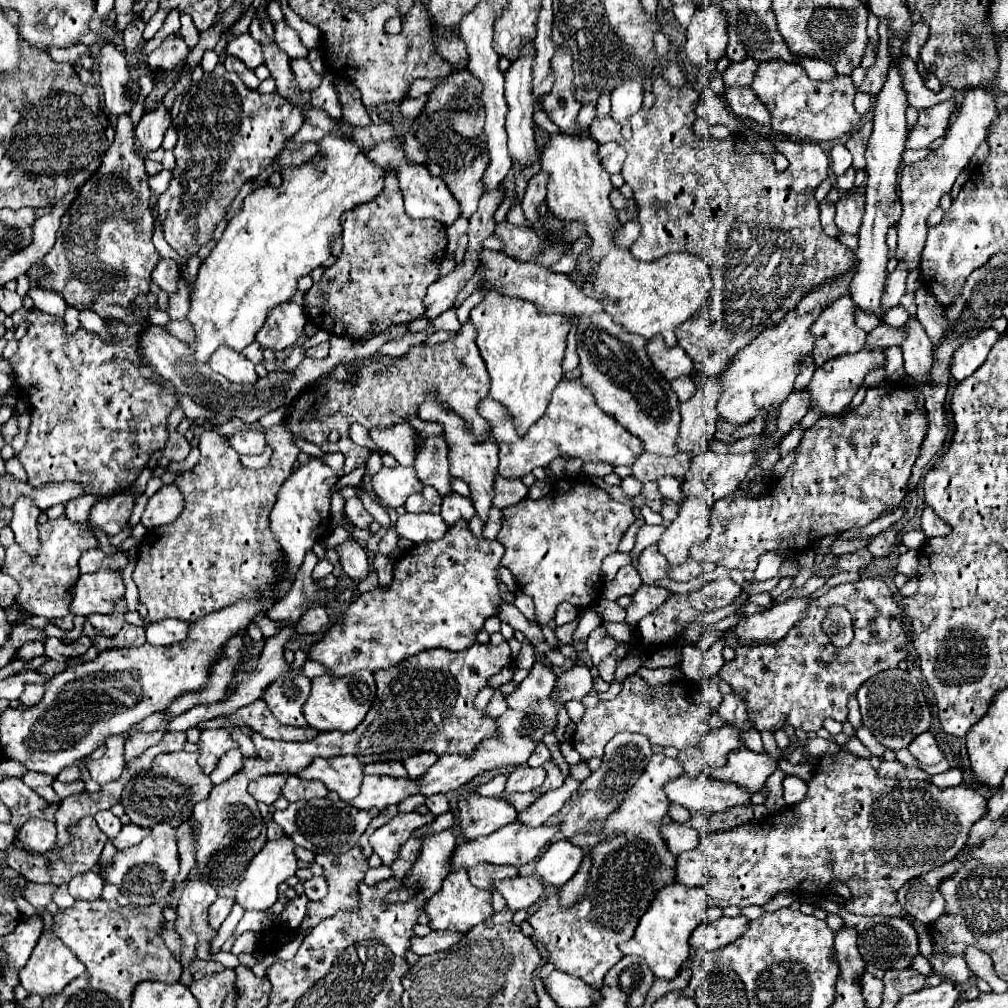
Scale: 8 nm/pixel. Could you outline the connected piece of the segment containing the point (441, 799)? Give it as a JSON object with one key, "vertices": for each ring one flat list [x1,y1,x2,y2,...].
{"vertices":[[436,793,436,795,430,795,426,797,426,807,430,809,432,815,442,815,446,813,450,807,448,807,448,801,446,801,446,795,444,793]]}

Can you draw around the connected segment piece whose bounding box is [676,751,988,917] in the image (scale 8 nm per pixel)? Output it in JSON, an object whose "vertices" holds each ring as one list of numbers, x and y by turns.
{"vertices":[[838,751,838,753,826,753,824,757,818,759,816,763,816,771,812,775,812,779,808,781,808,795,802,803,794,805,794,807,784,807,782,811,774,813,772,817,768,817,766,821,760,823,746,823,742,827,736,827,734,831,728,831,726,835,712,835,712,837,702,837,698,847,694,847,692,851,686,851,682,855,678,855,678,865,676,865,676,879,688,887,704,887,708,891,708,905,714,907,728,907,728,905,736,905,740,909,748,907,748,905,766,905,776,893,780,891,804,891,804,893,824,893,824,889,832,889,834,881,840,879,848,885,848,889,852,891,851,899,846,901,844,907,854,915,886,915,886,917,904,917,906,911,898,905,896,901,896,893,902,885,906,885,910,879,916,879,922,873,928,873,936,867,942,867,944,863,952,861,958,851,966,845,968,841,968,833,970,827,982,819,986,815,986,797,982,797,974,787,970,785,956,785,956,787,948,787,948,789,940,789,930,781,908,781,908,779,886,779,886,777,878,777,876,769,872,769,868,759,862,759,854,753,848,751]]}

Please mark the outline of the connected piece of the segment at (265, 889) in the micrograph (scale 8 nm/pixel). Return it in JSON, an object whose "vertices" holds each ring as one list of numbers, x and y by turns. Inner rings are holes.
{"vertices":[[286,835,278,841,268,841,258,853,256,857,250,861,244,879,238,885,236,891,236,903,240,903,246,911,266,911,270,909,276,901,278,901,278,885,284,883,288,877,292,877,298,869,298,859,294,855,294,841]]}

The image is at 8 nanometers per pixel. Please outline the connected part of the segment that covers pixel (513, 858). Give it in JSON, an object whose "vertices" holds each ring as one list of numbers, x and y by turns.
{"vertices":[[514,821,498,831,494,831,494,835,486,835,474,841,466,841,460,843,450,859,450,871,460,871,460,869,470,869,478,863,494,863,494,865,526,865,530,861,536,859,536,855,540,853,540,849,558,833,558,827,522,827,522,823]]}

